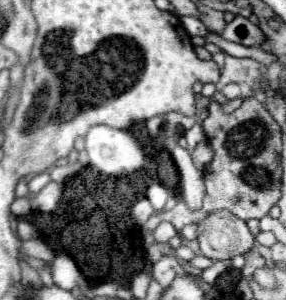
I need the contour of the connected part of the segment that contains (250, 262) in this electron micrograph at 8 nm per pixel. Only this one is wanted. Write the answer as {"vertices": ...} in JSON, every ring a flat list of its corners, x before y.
{"vertices":[[249,251,249,253,245,253,245,267,241,269,241,273,251,275,257,267,263,267,263,265,265,265,263,257,259,253,255,253,255,251]]}

